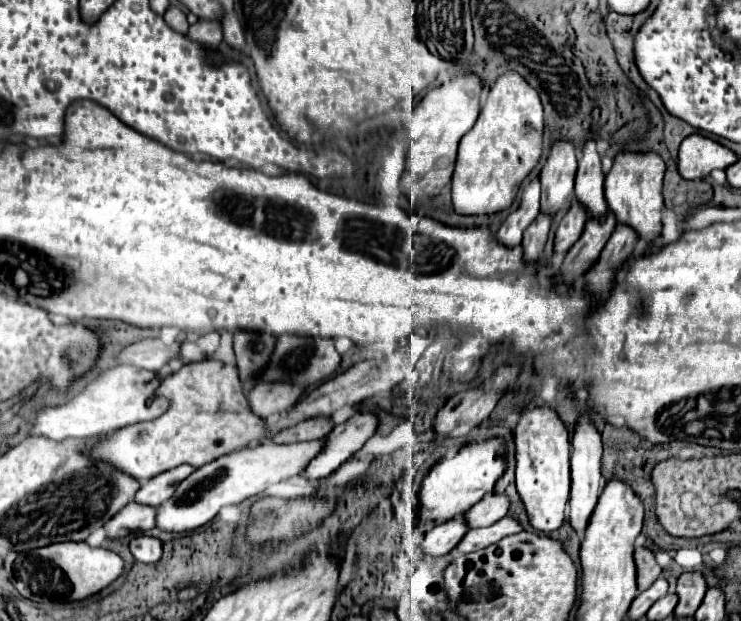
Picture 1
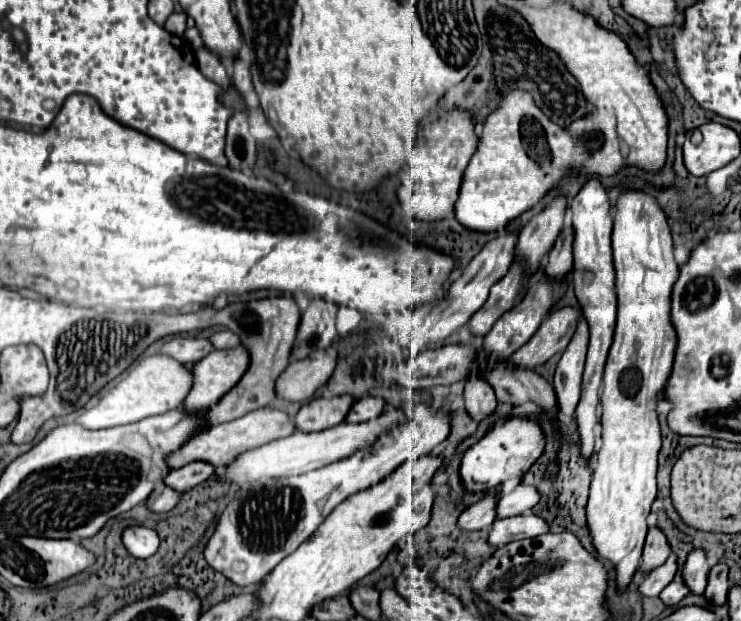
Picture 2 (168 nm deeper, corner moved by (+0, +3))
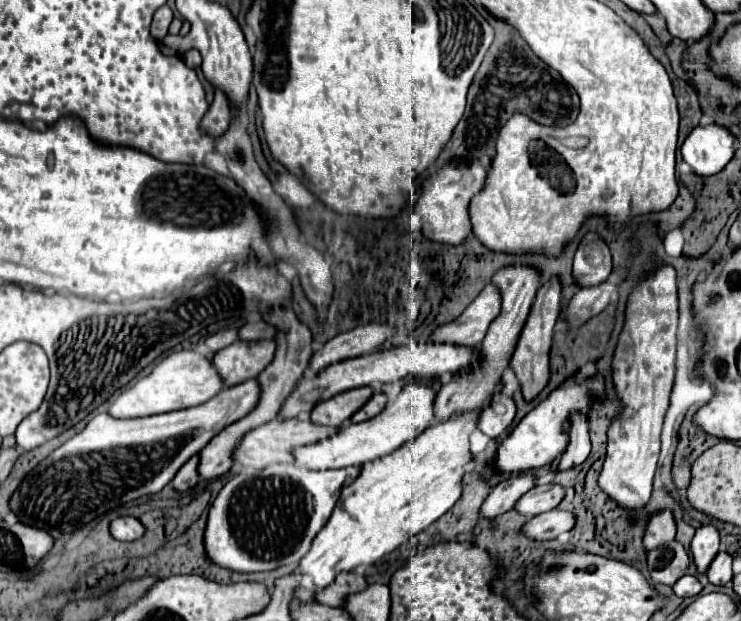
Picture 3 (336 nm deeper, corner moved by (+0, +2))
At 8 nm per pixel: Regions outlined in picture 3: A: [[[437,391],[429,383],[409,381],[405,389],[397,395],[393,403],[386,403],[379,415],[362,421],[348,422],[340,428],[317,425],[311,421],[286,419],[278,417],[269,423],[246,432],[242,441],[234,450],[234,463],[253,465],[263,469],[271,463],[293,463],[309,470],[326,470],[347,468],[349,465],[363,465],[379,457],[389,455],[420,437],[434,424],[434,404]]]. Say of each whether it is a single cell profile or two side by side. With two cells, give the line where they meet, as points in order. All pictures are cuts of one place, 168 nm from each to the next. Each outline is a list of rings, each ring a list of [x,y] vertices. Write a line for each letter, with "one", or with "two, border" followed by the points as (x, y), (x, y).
A: two, border (338, 428), (332, 435), (319, 441), (296, 447), (292, 451), (294, 454)

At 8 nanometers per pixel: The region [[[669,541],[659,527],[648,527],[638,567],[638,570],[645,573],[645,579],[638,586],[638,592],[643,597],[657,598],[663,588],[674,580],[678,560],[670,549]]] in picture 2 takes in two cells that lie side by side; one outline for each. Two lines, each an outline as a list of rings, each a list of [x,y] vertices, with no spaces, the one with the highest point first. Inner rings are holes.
[[[648,527],[638,570],[647,575],[650,570],[663,565],[672,553],[669,541],[670,539],[665,536],[659,527]]]
[[[671,553],[663,565],[650,570],[638,586],[638,592],[641,593],[641,596],[657,598],[663,588],[667,587],[674,580],[675,572],[678,570],[677,565],[678,560],[676,555]]]

